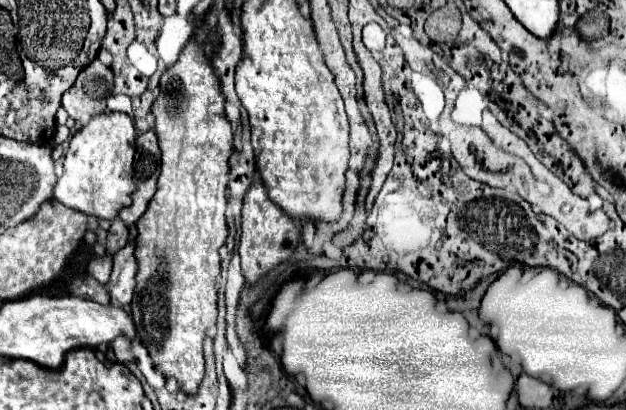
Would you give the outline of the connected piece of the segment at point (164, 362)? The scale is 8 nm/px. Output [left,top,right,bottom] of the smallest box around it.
[132,16,234,394]

